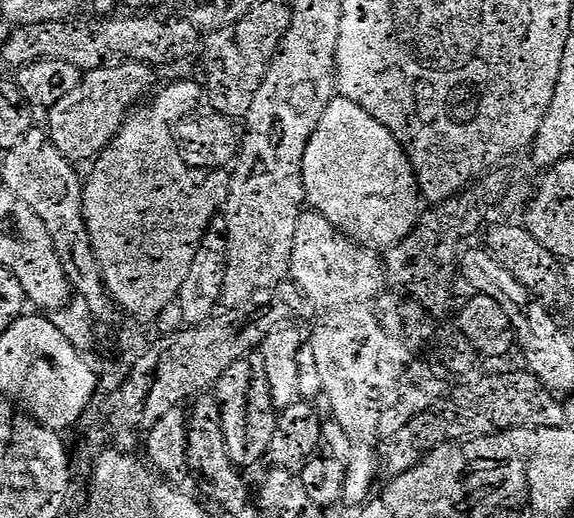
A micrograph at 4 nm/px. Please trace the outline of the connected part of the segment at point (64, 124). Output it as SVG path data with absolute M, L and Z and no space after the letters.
M120 61L84 73L80 84L47 112L49 137L64 157L72 162L98 157L115 139L127 113L141 102L145 92L152 91L153 72L150 65L139 61Z

